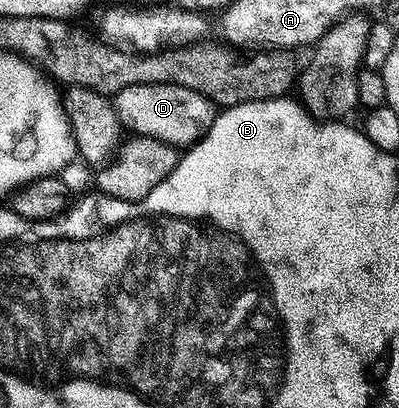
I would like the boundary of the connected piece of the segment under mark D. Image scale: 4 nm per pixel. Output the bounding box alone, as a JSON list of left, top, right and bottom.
[112,84,216,148]

